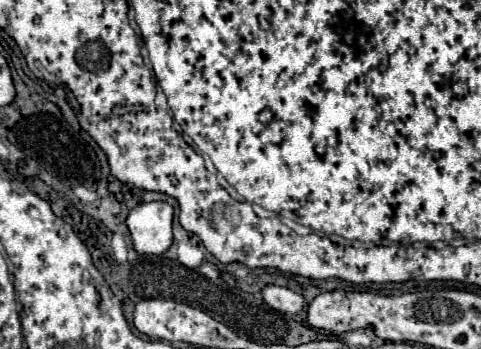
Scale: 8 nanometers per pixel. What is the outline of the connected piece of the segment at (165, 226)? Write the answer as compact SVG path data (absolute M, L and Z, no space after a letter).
M164 201L138 203L128 213L126 227L138 253L160 255L172 245L172 213Z

